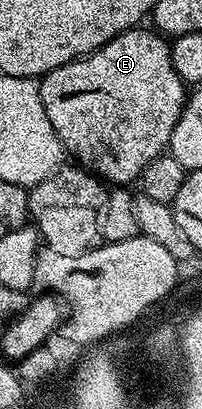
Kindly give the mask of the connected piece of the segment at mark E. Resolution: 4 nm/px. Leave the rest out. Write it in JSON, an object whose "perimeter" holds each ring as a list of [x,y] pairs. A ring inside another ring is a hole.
{"perimeter":[[[137,26],[131,28],[129,32],[118,34],[110,42],[102,45],[97,52],[92,52],[89,56],[84,56],[80,60],[72,60],[66,66],[58,66],[46,73],[39,81],[40,97],[42,98],[42,106],[46,110],[46,118],[54,130],[54,134],[58,134],[58,138],[64,143],[65,153],[71,159],[73,156],[76,159],[73,161],[79,167],[91,172],[93,176],[112,186],[128,186],[131,185],[131,180],[132,183],[139,181],[140,175],[146,170],[146,166],[150,166],[150,162],[154,162],[154,158],[165,155],[168,143],[170,142],[170,134],[174,130],[174,126],[184,109],[186,85],[182,78],[178,78],[178,70],[174,70],[169,41],[161,33],[149,30],[147,27],[145,28],[144,26]]]}

